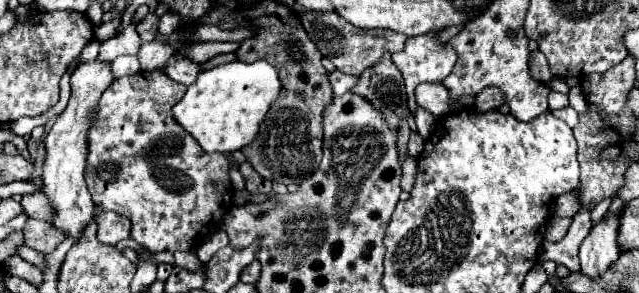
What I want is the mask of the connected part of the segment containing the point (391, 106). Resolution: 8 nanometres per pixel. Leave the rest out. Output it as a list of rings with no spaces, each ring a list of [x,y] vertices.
[[[383,54],[383,58],[367,68],[359,76],[359,84],[353,88],[355,94],[369,100],[385,118],[391,128],[399,128],[401,120],[407,112],[407,92],[403,86],[403,76],[391,62],[391,54]]]

